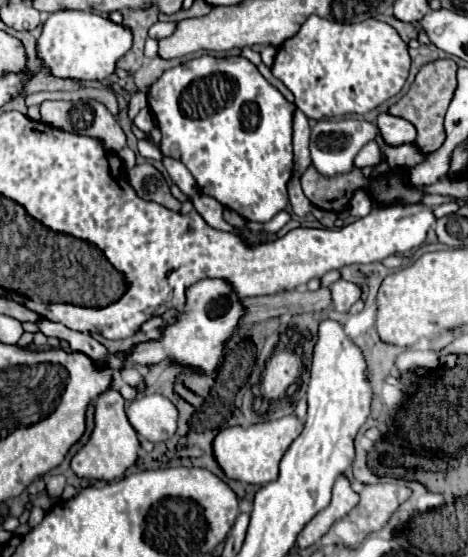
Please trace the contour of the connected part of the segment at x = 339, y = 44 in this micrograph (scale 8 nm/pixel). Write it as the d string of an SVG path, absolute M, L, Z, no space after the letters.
M310 16L300 32L278 48L272 66L272 74L294 94L296 108L310 120L374 110L402 90L408 70L408 46L386 22L370 18L360 24L340 24L320 16Z

